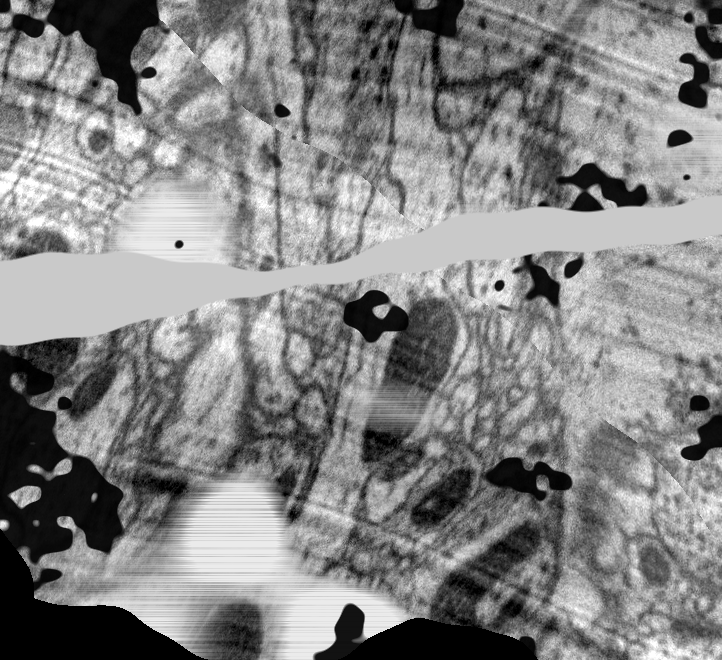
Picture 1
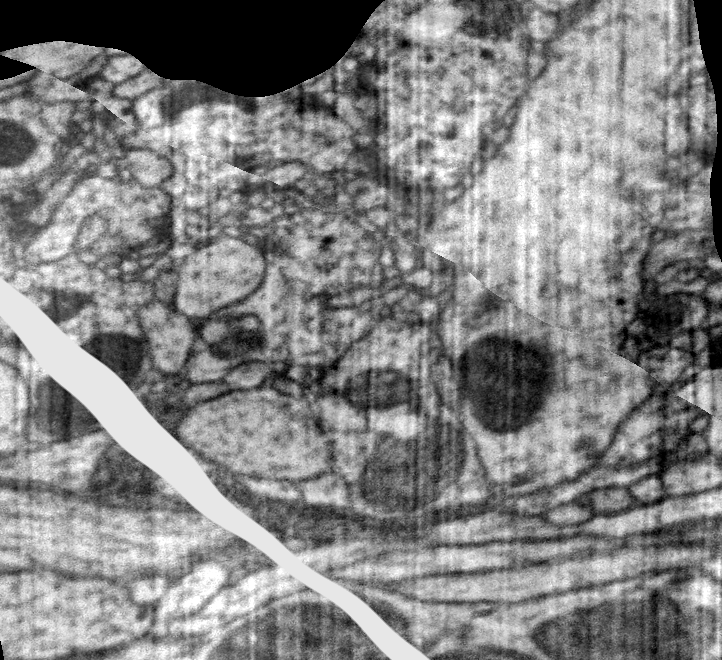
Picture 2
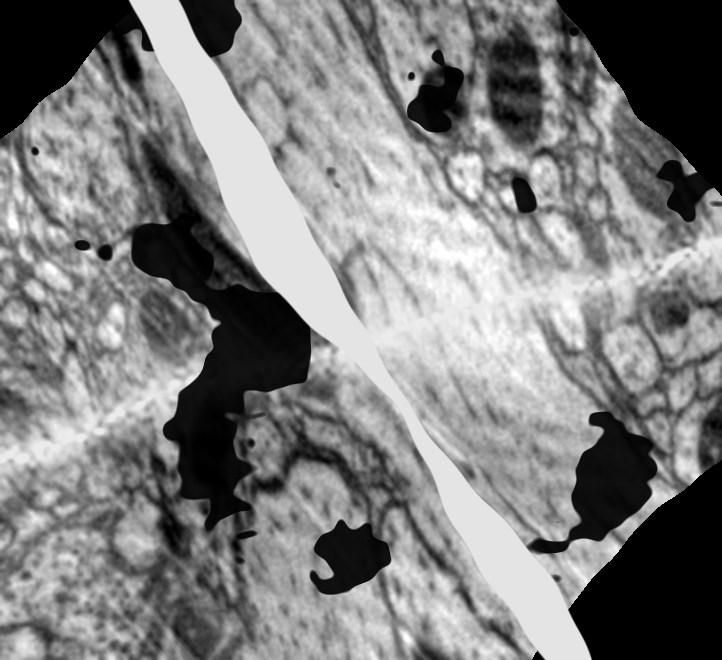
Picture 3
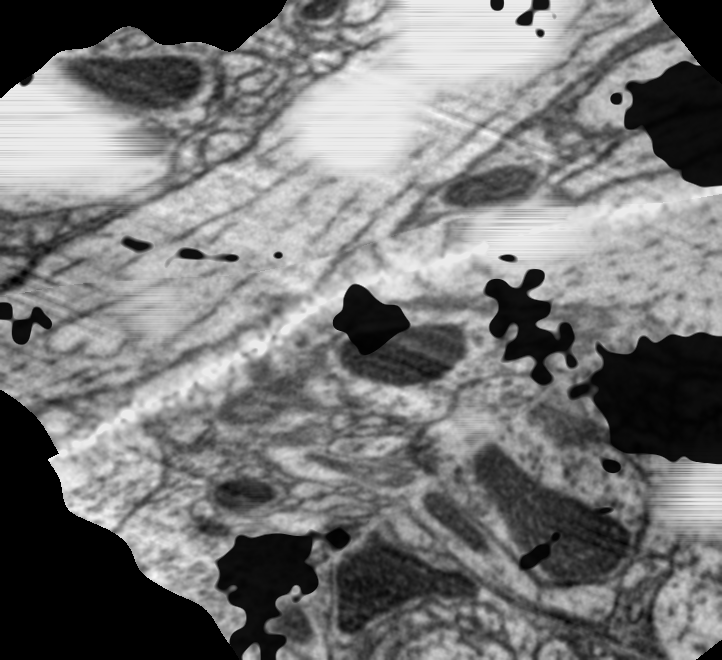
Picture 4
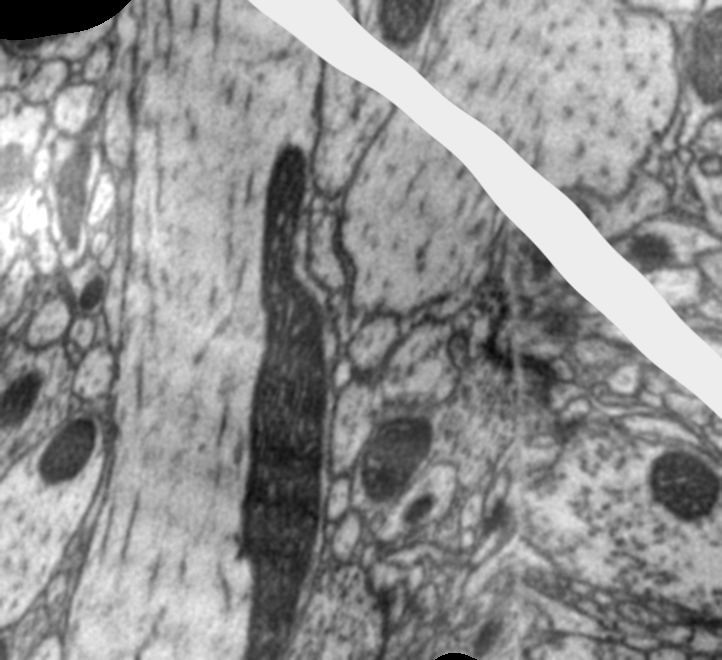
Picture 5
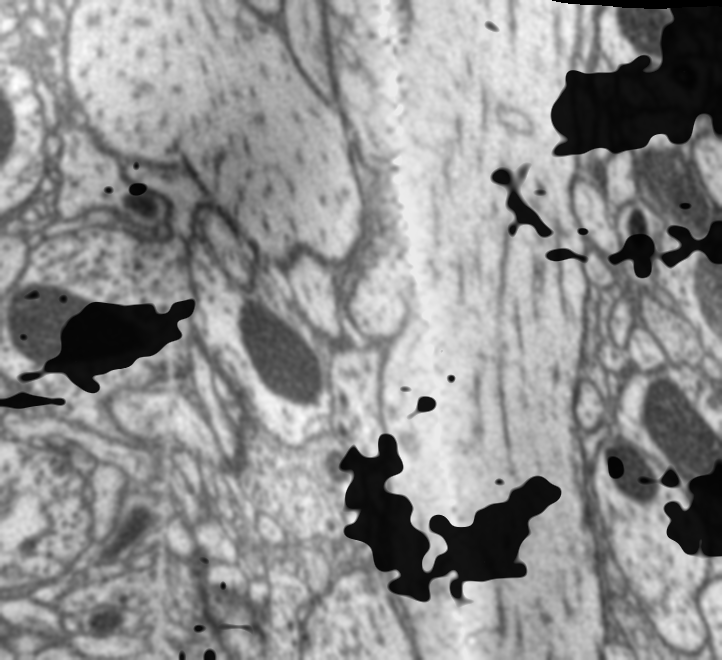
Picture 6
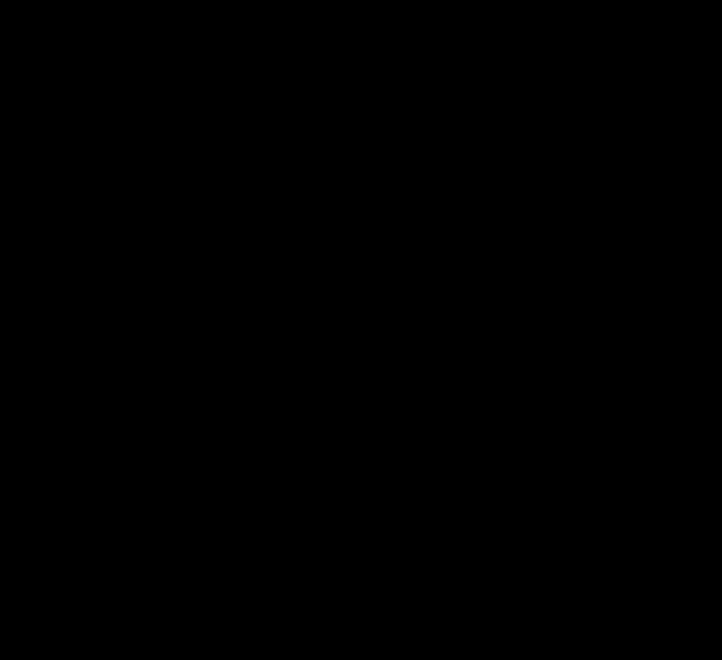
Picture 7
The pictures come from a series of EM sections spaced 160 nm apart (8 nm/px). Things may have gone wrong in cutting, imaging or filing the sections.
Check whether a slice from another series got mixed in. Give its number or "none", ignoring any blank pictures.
2

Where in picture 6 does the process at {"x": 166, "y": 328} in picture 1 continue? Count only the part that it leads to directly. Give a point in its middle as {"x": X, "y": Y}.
{"x": 591, "y": 404}

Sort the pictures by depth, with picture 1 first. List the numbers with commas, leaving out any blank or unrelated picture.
1, 4, 6, 3, 5

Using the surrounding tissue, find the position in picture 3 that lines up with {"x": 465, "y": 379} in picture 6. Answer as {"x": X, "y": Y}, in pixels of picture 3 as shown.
{"x": 386, "y": 270}

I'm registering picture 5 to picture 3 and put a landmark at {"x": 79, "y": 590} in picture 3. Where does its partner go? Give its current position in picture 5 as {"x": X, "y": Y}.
{"x": 601, "y": 335}

